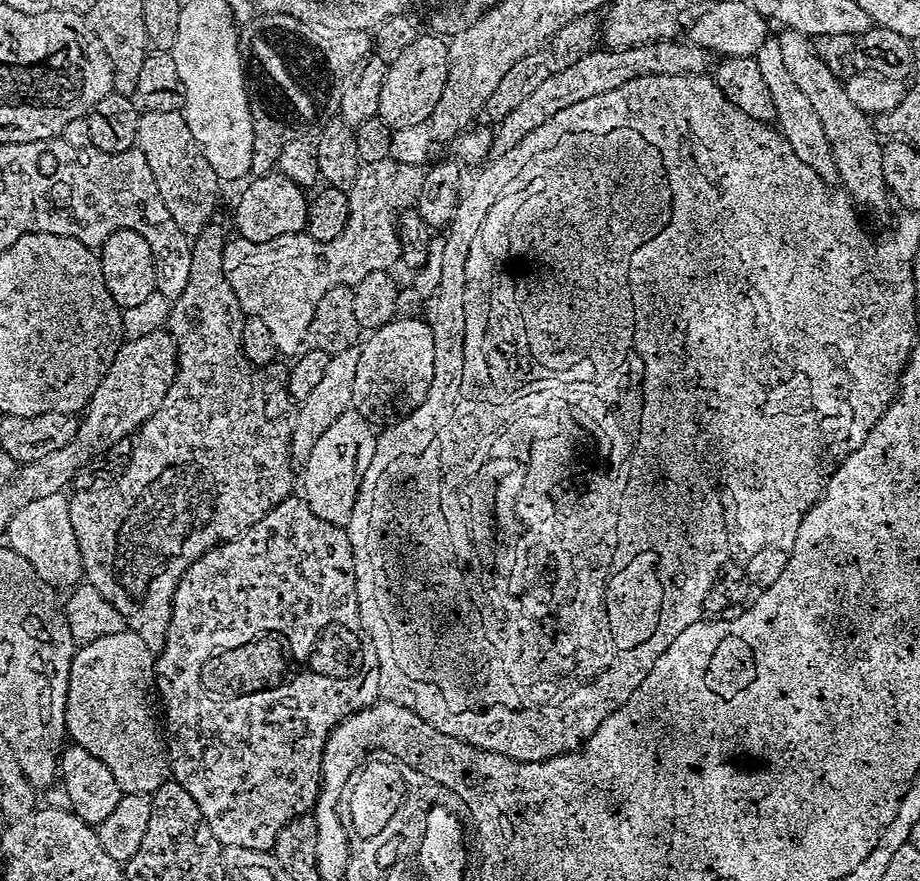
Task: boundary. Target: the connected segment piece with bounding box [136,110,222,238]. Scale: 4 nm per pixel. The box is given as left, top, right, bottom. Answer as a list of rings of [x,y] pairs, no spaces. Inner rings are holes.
[[[141,111],[136,147],[142,150],[142,154],[146,154],[146,162],[150,162],[150,170],[154,174],[154,182],[174,222],[178,222],[187,236],[195,238],[207,224],[213,223],[215,216],[212,215],[220,200],[222,181],[218,174],[214,174],[214,166],[206,162],[206,154],[202,154],[202,146],[198,146],[194,134],[190,134],[190,126],[183,111]]]

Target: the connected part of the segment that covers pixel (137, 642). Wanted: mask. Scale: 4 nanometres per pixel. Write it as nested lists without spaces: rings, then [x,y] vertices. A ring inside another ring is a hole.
[[[130,631],[115,632],[81,643],[73,651],[68,693],[66,694],[66,722],[64,727],[71,743],[82,746],[103,762],[114,774],[121,793],[153,793],[169,779],[170,769],[166,744],[162,732],[156,729],[156,716],[152,713],[156,686],[156,656],[154,649],[138,634]]]

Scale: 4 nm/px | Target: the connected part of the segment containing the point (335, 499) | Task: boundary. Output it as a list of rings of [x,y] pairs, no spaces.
[[[349,410],[333,422],[318,438],[317,445],[303,463],[304,492],[303,499],[320,518],[341,526],[347,525],[354,510],[354,502],[360,497],[360,487],[366,478],[366,470],[370,470],[370,462],[376,453],[378,432],[366,417]]]

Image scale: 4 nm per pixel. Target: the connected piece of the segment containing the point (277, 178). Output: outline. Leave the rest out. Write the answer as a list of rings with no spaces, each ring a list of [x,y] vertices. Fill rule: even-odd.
[[[279,174],[260,176],[257,180],[251,180],[243,185],[244,193],[236,204],[236,228],[240,231],[237,232],[239,239],[250,242],[270,242],[274,238],[282,238],[307,229],[310,200],[305,189],[290,182],[290,178]]]

